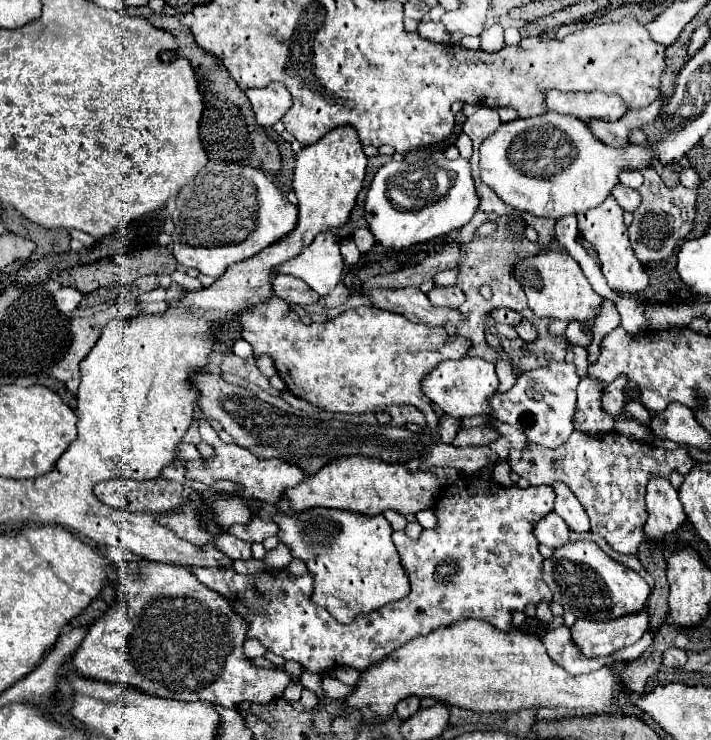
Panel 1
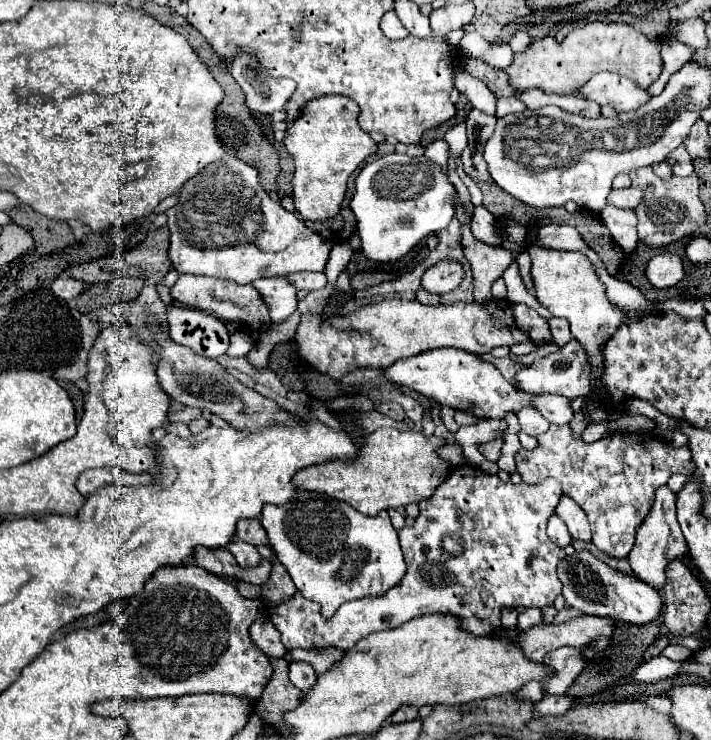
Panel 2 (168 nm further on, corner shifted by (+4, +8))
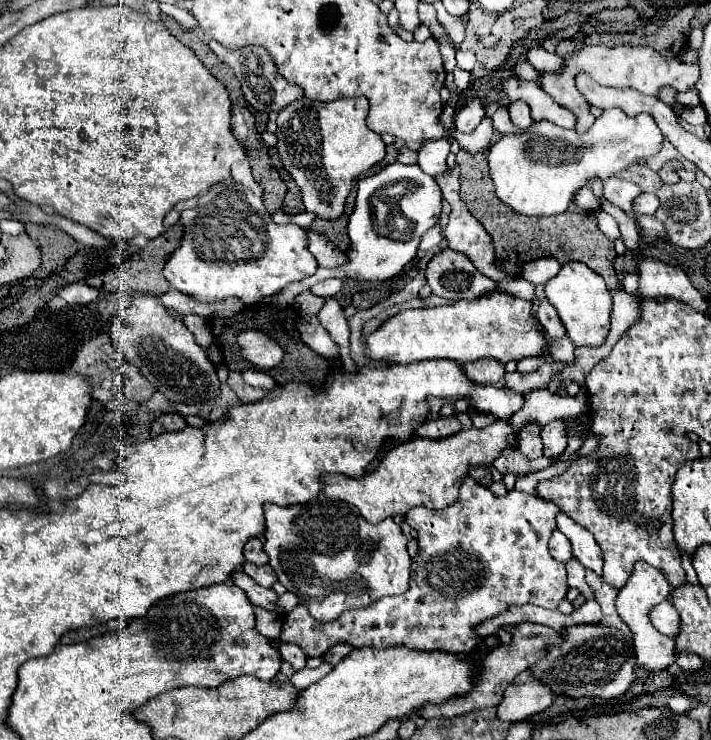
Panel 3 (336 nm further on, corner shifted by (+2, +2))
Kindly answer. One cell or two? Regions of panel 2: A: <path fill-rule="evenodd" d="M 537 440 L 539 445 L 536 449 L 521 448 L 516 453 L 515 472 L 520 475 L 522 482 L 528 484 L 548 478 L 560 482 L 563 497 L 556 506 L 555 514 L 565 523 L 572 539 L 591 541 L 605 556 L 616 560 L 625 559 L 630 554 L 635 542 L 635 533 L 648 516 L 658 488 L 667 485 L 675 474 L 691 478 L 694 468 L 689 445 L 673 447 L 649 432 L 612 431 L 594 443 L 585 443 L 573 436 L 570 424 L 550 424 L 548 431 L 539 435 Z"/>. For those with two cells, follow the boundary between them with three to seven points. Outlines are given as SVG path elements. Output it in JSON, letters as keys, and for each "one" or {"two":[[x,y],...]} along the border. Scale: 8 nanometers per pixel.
{"A":{"two":[[563,495],[569,496],[587,517],[590,525],[590,538],[593,541]]}}

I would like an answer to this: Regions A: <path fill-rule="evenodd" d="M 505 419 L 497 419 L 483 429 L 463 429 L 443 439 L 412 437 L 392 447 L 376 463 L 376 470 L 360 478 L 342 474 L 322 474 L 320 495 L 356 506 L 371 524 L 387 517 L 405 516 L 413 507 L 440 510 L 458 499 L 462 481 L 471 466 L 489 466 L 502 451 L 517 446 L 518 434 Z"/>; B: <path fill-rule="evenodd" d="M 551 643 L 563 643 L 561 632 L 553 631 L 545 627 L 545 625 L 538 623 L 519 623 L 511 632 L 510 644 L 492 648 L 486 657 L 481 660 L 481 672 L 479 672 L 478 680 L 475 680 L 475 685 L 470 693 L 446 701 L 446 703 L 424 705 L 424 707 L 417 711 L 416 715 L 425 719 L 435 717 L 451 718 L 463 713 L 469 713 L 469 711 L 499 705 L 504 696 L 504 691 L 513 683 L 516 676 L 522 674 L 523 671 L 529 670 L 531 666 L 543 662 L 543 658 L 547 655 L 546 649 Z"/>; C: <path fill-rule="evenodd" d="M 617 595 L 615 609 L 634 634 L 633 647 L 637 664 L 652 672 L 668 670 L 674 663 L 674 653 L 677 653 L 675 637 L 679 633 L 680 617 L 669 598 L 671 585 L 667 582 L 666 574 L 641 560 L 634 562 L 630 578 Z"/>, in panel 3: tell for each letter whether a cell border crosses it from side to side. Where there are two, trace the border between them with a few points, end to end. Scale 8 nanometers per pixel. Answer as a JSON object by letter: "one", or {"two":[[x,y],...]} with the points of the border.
{"A":"one","B":"one","C":{"two":[[669,598],[659,602],[648,613],[648,619],[660,632],[674,638]]}}

